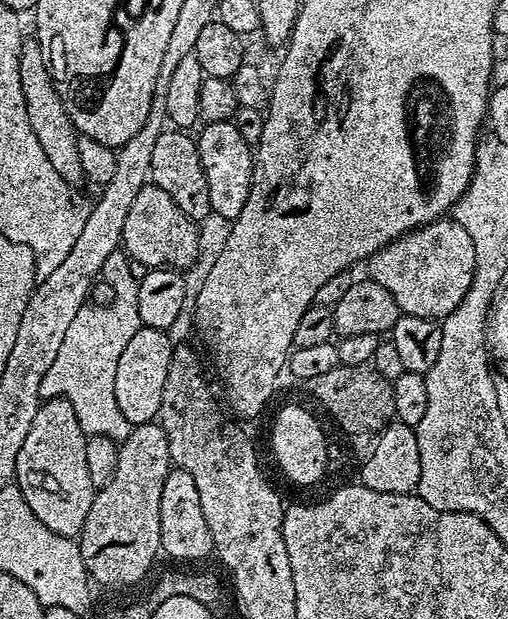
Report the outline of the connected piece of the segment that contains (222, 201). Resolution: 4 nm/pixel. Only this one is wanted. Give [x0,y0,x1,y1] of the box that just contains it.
[197,121,255,221]

